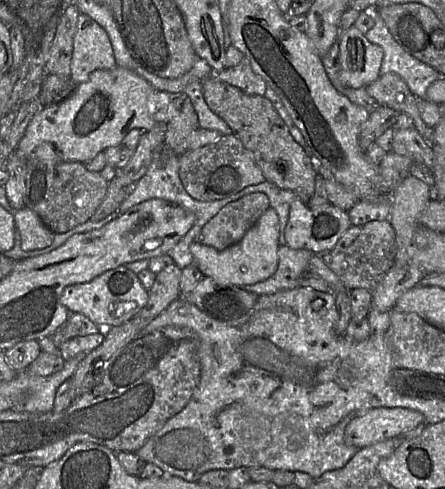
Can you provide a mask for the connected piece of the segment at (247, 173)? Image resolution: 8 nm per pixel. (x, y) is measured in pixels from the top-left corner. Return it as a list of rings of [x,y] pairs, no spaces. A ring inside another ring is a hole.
[[[234,134],[223,135],[215,143],[179,156],[179,178],[193,199],[207,202],[227,198],[250,185],[266,181],[251,152]]]

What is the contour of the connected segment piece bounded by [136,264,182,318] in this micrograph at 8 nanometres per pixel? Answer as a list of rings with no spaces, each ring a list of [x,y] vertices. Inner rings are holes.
[[[171,264],[156,274],[152,287],[148,290],[148,301],[137,313],[142,318],[155,318],[180,295],[181,270]]]

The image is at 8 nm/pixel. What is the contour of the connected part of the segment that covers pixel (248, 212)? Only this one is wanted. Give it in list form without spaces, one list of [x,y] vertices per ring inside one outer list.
[[[247,194],[221,208],[201,228],[194,242],[223,250],[239,242],[269,207],[266,194]]]

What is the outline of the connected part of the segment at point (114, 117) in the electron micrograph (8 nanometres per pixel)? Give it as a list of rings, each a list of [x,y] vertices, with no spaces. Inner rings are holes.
[[[116,67],[110,70],[95,70],[88,80],[77,85],[66,99],[44,106],[28,124],[15,152],[19,158],[39,159],[50,162],[81,162],[92,160],[99,152],[119,144],[132,129],[143,132],[152,129],[156,121],[147,107],[148,97],[155,89],[149,82],[131,70]]]

